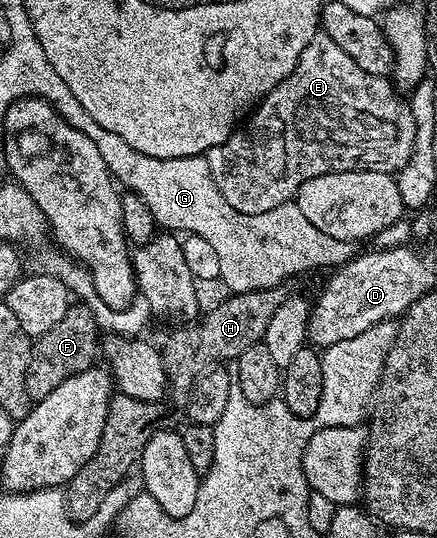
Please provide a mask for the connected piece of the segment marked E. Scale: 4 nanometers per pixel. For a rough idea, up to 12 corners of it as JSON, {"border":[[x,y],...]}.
{"border":[[325,32],[205,153],[243,214],[396,174],[416,120]]}

